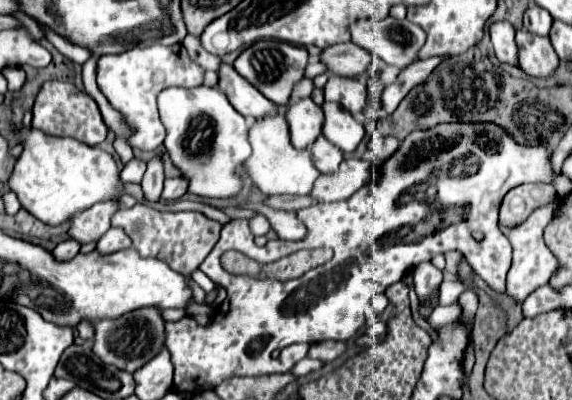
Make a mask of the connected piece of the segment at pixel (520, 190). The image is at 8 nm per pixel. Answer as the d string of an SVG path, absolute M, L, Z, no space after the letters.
M519 184L509 190L499 208L499 224L519 224L537 206L547 204L555 198L555 190L549 184Z

